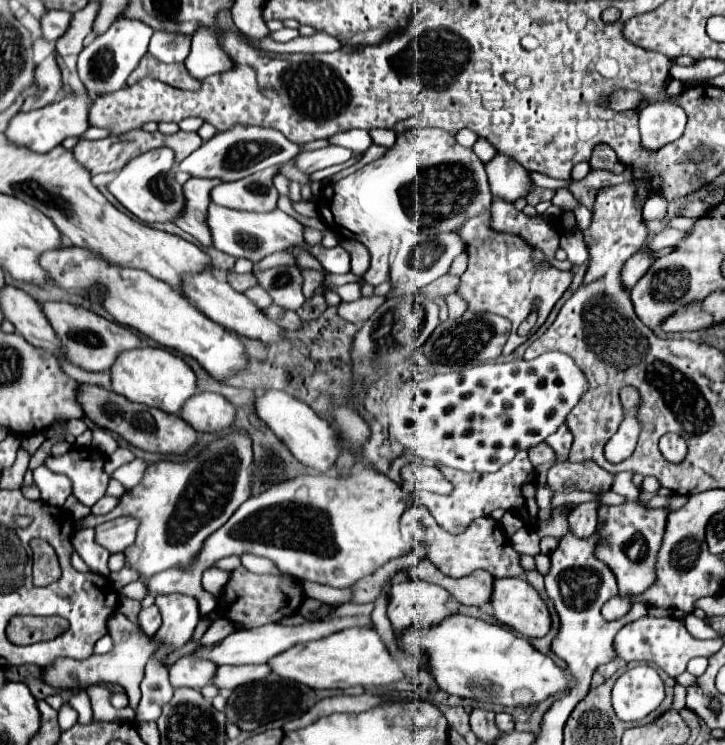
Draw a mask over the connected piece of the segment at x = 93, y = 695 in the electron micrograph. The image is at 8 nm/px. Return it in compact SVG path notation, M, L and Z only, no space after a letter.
M100 685L88 687L86 689L90 703L92 703L92 711L94 711L94 719L96 721L134 721L134 711L130 707L126 709L114 709L110 705L110 691Z

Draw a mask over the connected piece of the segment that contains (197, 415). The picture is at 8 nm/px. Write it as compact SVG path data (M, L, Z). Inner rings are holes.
M198 393L184 405L180 417L200 433L220 433L234 427L236 405L218 393Z

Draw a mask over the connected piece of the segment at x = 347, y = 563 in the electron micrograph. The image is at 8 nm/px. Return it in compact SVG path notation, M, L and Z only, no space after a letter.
M368 467L358 469L346 481L332 475L300 475L270 485L244 501L238 511L204 541L202 553L190 571L182 573L170 569L152 577L146 583L150 595L142 599L142 607L155 604L156 595L182 593L198 601L201 615L212 613L216 597L202 589L202 571L222 557L242 553L266 557L282 573L290 573L302 581L350 587L362 577L376 573L386 561L412 551L412 545L402 539L398 529L404 509L406 493L394 481Z

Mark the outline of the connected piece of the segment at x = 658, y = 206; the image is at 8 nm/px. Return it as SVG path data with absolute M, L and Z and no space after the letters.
M652 197L650 201L646 201L646 205L644 205L644 217L648 219L648 221L660 221L660 223L666 223L666 217L668 217L668 203L666 203L666 199L662 199L662 197Z

